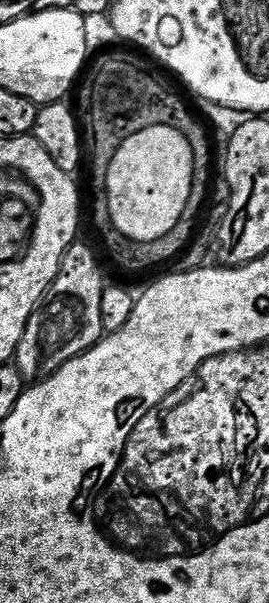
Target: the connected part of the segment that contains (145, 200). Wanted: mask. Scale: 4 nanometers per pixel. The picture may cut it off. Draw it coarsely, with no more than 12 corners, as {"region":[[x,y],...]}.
{"region":[[172,125],[130,135],[110,163],[107,216],[163,242],[196,164]]}

